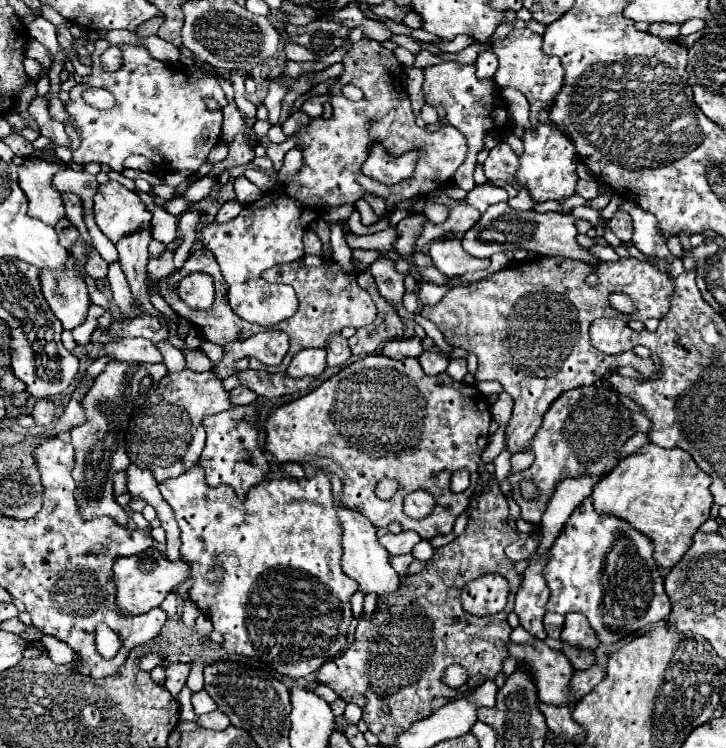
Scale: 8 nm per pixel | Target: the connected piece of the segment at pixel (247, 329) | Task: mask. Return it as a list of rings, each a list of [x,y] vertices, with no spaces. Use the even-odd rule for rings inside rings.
[[[200,252],[200,264],[196,264],[196,262],[184,264],[182,270],[174,272],[168,280],[162,280],[162,282],[158,284],[158,292],[164,296],[164,300],[172,306],[172,310],[174,310],[178,316],[186,318],[192,326],[198,328],[198,332],[200,332],[200,336],[202,336],[204,340],[214,342],[214,344],[218,344],[218,346],[224,346],[224,344],[228,344],[228,342],[232,342],[232,340],[244,340],[244,338],[248,338],[248,336],[252,336],[252,334],[256,334],[256,332],[266,330],[266,328],[262,328],[262,326],[248,324],[248,322],[240,320],[240,318],[232,312],[232,308],[230,308],[230,304],[228,304],[228,296],[226,296],[226,294],[228,294],[228,288],[226,288],[224,276],[222,276],[222,272],[220,272],[220,268],[218,268],[216,258],[212,256],[212,252],[206,252],[206,256],[202,256],[202,252]],[[194,272],[204,272],[204,274],[212,276],[212,280],[214,280],[216,298],[214,298],[214,304],[212,304],[208,310],[194,310],[194,308],[190,308],[186,302],[182,302],[182,300],[178,298],[178,294],[176,294],[176,286],[180,284],[180,280],[182,280],[184,276],[188,276],[188,274],[194,274]]]

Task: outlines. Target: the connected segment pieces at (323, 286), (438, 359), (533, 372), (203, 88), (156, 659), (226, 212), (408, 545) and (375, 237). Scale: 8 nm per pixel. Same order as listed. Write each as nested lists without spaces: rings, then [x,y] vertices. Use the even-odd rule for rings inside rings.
[[[305,255],[290,262],[278,264],[272,270],[264,272],[266,282],[290,284],[298,294],[298,310],[292,318],[278,322],[274,328],[282,330],[290,338],[290,350],[280,366],[265,367],[267,372],[284,372],[292,360],[292,356],[304,348],[324,348],[326,340],[340,332],[344,326],[362,328],[376,320],[376,306],[366,290],[356,284],[356,274],[344,274],[340,264],[334,260],[322,260],[320,256]]]
[[[426,350],[420,358],[420,364],[422,364],[422,370],[428,374],[428,376],[436,376],[436,374],[442,374],[446,368],[448,368],[448,356],[444,356],[442,352],[432,352],[432,350]]]
[[[534,256],[530,260],[518,262],[504,270],[490,274],[488,278],[468,284],[468,286],[452,286],[444,298],[434,306],[422,306],[420,314],[438,326],[444,334],[446,342],[452,348],[464,348],[466,352],[476,354],[478,370],[476,380],[496,380],[504,386],[504,390],[513,398],[514,407],[512,420],[506,426],[506,448],[510,454],[524,452],[530,446],[530,440],[542,426],[542,418],[546,408],[566,390],[574,390],[580,386],[592,386],[594,382],[602,380],[602,376],[612,366],[634,366],[644,378],[650,378],[654,364],[650,358],[638,358],[632,350],[620,356],[606,356],[600,354],[588,336],[590,322],[600,316],[616,316],[628,320],[648,320],[648,318],[662,318],[668,312],[668,304],[674,292],[674,284],[666,272],[656,270],[648,262],[638,262],[636,258],[626,258],[620,262],[602,262],[596,270],[578,262],[578,260],[564,260],[564,258],[550,258],[550,256]],[[596,272],[598,284],[588,286],[586,276]],[[614,292],[622,292],[632,298],[636,306],[636,314],[628,316],[614,310],[608,302],[608,296]]]
[[[96,40],[94,42],[96,50],[92,52],[92,72],[88,74],[88,80],[84,84],[84,88],[74,86],[70,90],[70,100],[68,104],[64,104],[66,112],[70,114],[72,126],[78,128],[78,136],[80,136],[80,146],[76,148],[72,160],[76,164],[88,164],[88,162],[100,162],[100,164],[108,164],[112,170],[122,172],[122,162],[132,156],[132,154],[142,154],[146,156],[150,162],[154,162],[156,166],[161,165],[166,170],[190,170],[196,172],[204,162],[208,152],[220,142],[220,130],[222,130],[222,108],[228,104],[224,90],[220,88],[216,78],[200,78],[200,80],[192,80],[188,74],[180,72],[174,66],[168,66],[160,60],[154,60],[146,48],[142,46],[120,46],[122,50],[122,58],[124,64],[118,72],[106,74],[100,68],[100,54],[104,50],[110,48],[110,44],[106,40]],[[88,88],[104,88],[108,90],[116,104],[110,110],[98,110],[94,106],[90,106],[88,102],[84,102],[82,92]],[[204,96],[212,96],[214,100],[218,100],[220,110],[210,112],[204,104]]]
[[[147,654],[141,657],[140,662],[138,664],[139,668],[150,672],[153,668],[158,665],[163,665],[163,658],[158,654]]]
[[[230,200],[230,202],[226,202],[226,204],[218,210],[216,220],[218,220],[218,222],[228,222],[228,220],[236,218],[240,210],[242,210],[242,204],[240,204],[238,200]]]
[[[400,532],[400,534],[386,534],[380,538],[380,544],[390,552],[390,554],[410,554],[410,550],[420,542],[420,536],[416,532]]]
[[[386,228],[382,232],[376,234],[368,234],[368,236],[356,236],[352,232],[346,234],[346,244],[356,250],[380,250],[380,252],[390,252],[392,250],[392,242],[396,240],[396,228]]]

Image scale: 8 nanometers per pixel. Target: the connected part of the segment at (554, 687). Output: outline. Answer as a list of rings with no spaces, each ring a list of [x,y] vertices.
[[[532,640],[528,644],[510,642],[508,656],[534,672],[540,702],[554,706],[568,704],[568,682],[574,668],[562,652],[550,650],[542,640]]]

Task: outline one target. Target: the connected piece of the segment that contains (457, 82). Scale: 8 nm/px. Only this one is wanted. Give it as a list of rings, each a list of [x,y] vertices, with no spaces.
[[[442,62],[436,66],[424,68],[424,84],[422,84],[424,100],[430,106],[442,106],[446,112],[446,120],[450,126],[460,130],[468,140],[468,154],[466,160],[460,164],[458,172],[454,172],[452,182],[470,192],[474,188],[474,166],[476,166],[476,154],[484,148],[484,134],[492,132],[494,128],[508,128],[508,108],[502,100],[500,88],[492,80],[478,80],[474,64],[458,64],[458,62]]]

